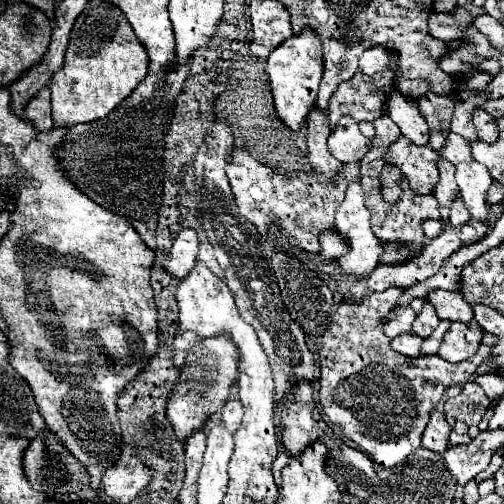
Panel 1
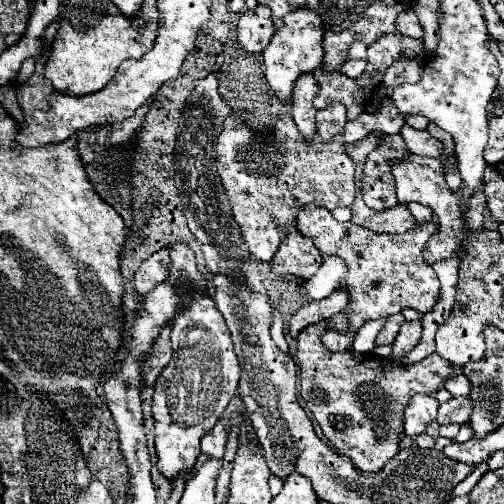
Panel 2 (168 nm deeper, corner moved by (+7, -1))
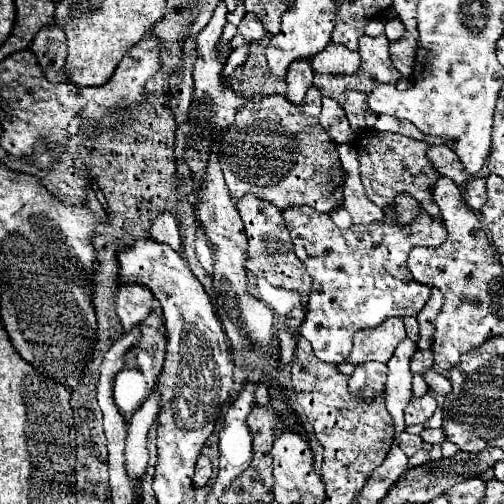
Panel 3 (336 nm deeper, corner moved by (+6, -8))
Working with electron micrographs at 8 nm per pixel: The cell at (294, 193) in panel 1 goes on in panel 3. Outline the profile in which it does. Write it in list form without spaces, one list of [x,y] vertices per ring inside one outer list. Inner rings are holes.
[[[311,86],[301,106],[293,106],[287,96],[277,94],[261,102],[245,102],[237,110],[233,128],[225,132],[219,148],[221,168],[233,202],[239,202],[245,194],[253,194],[279,210],[309,204],[317,212],[329,214],[343,206],[345,172],[341,168],[337,144],[325,130],[321,132],[318,122],[322,98],[321,92]]]

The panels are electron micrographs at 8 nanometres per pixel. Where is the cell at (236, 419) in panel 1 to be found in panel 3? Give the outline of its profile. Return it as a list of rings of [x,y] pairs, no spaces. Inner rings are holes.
[[[201,454],[201,456],[199,456],[199,460],[197,460],[195,476],[193,476],[193,480],[195,480],[195,486],[205,486],[205,484],[211,480],[213,468],[215,468],[215,466],[213,466],[211,458],[209,458],[209,456],[205,456],[205,454]]]

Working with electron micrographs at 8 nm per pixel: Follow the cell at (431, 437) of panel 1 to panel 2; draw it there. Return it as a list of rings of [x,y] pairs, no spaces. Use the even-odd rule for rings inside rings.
[[[414,395],[404,409],[404,433],[408,437],[424,433],[428,423],[436,419],[438,405],[440,403],[432,395]]]

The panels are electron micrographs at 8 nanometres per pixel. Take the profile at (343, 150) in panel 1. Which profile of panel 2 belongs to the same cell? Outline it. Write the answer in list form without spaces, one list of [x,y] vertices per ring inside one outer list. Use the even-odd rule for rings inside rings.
[[[332,103],[326,109],[320,109],[316,113],[316,129],[322,141],[330,141],[334,135],[342,133],[346,121],[346,109],[340,103]]]

